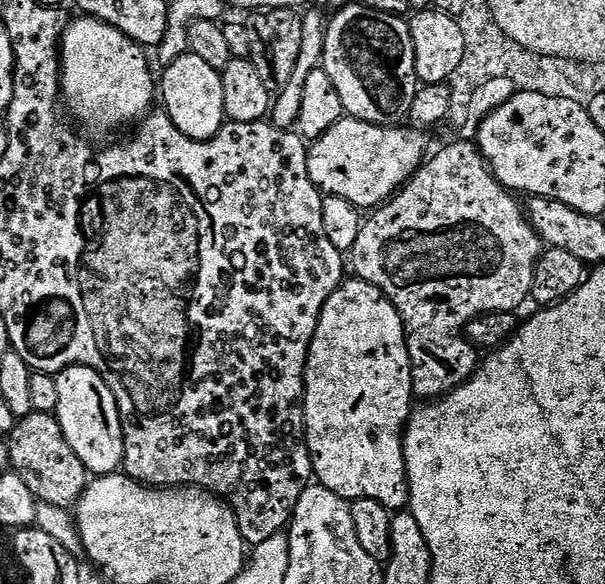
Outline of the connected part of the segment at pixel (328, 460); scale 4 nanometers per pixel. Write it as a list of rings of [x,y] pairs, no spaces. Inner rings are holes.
[[[358,279],[344,280],[342,285],[335,288],[333,295],[329,295],[329,299],[323,305],[323,310],[319,312],[319,322],[307,352],[307,369],[303,373],[303,428],[307,438],[307,450],[311,453],[311,472],[318,484],[324,485],[326,489],[333,491],[339,497],[344,497],[348,503],[364,497],[365,499],[373,499],[392,511],[403,511],[408,508],[411,492],[407,486],[403,434],[407,422],[413,416],[412,383],[413,375],[411,374],[411,360],[407,346],[407,332],[397,307],[377,287]]]

